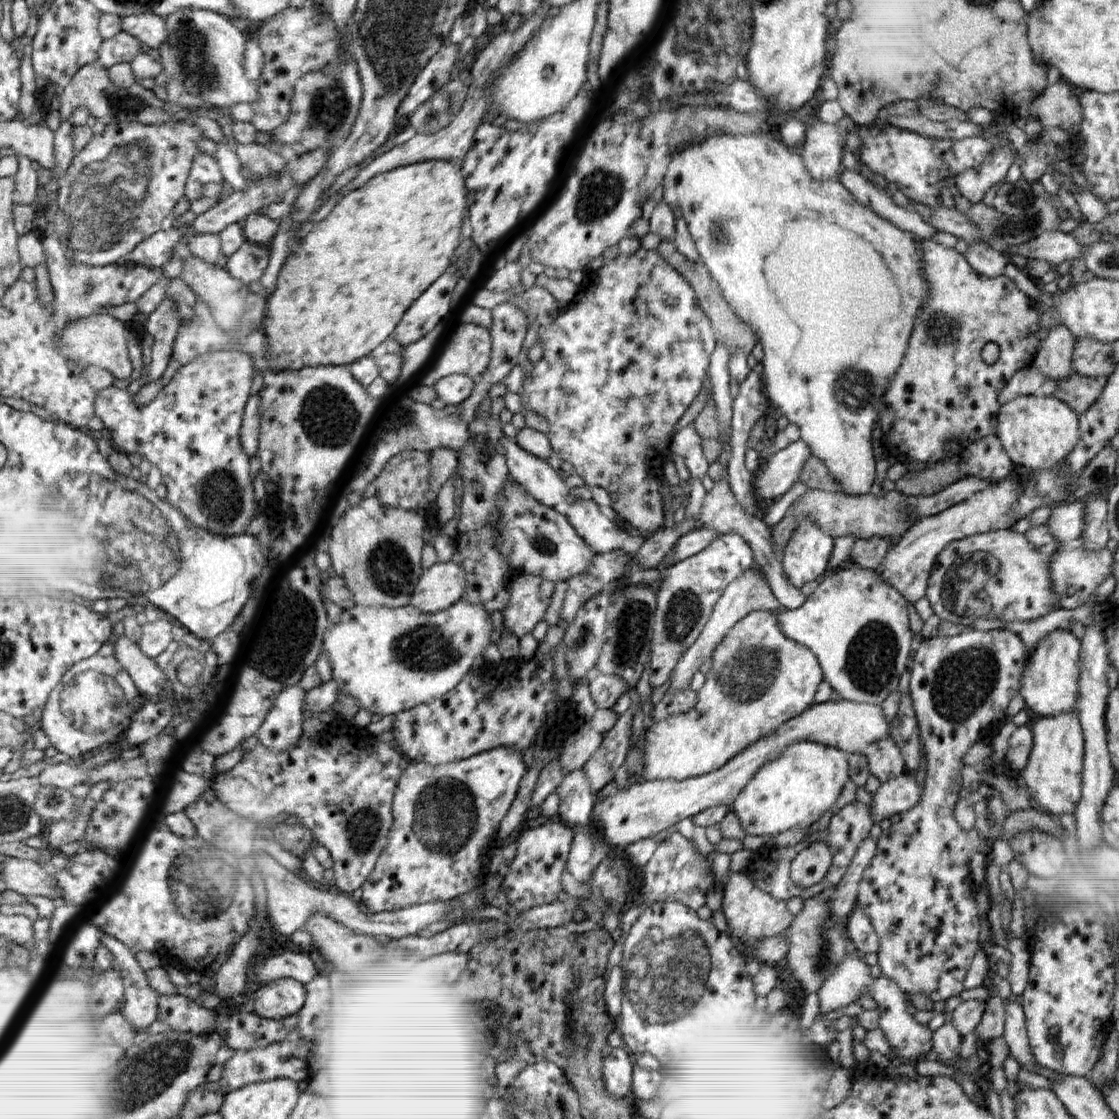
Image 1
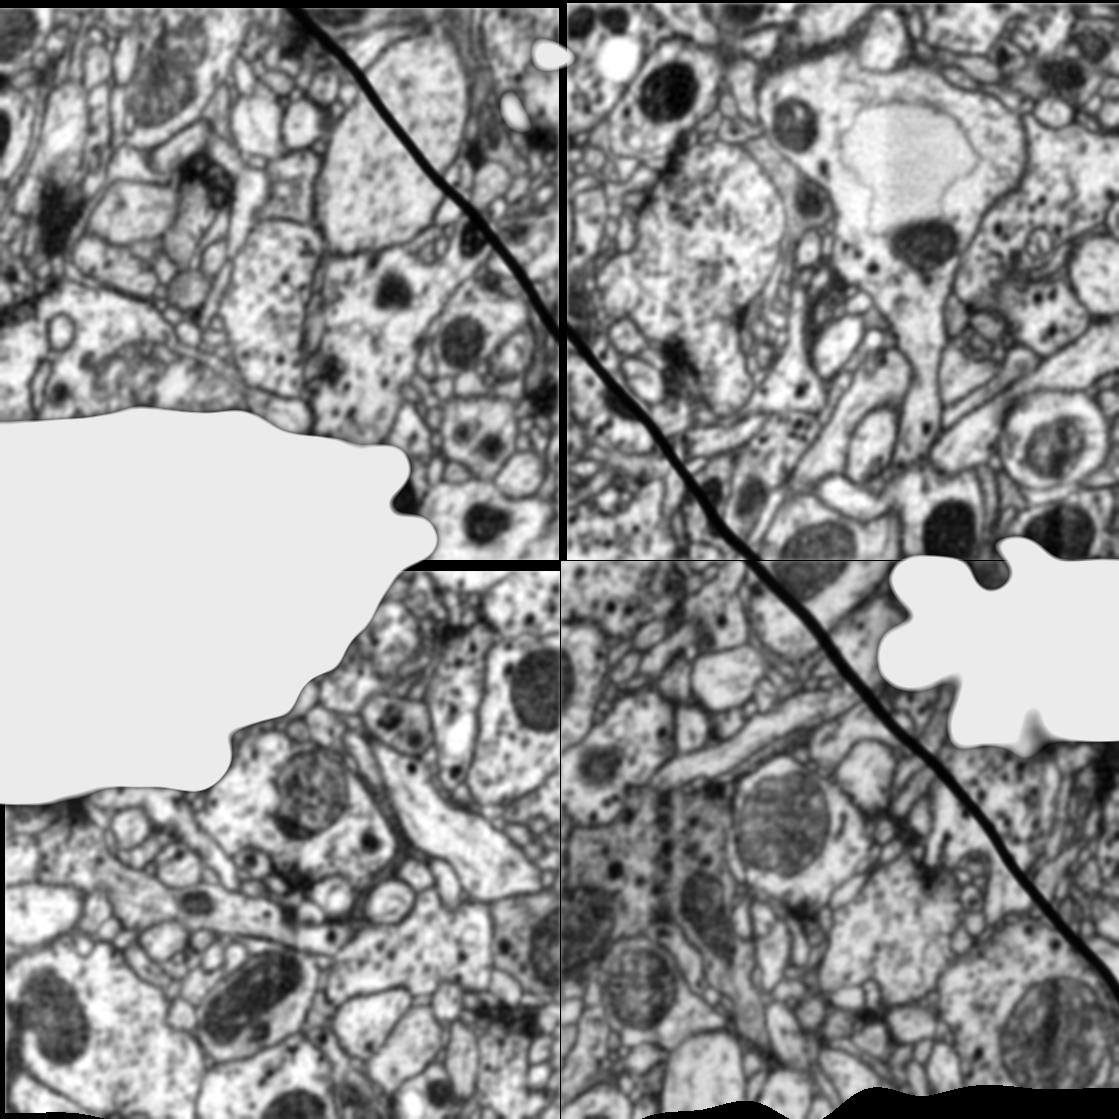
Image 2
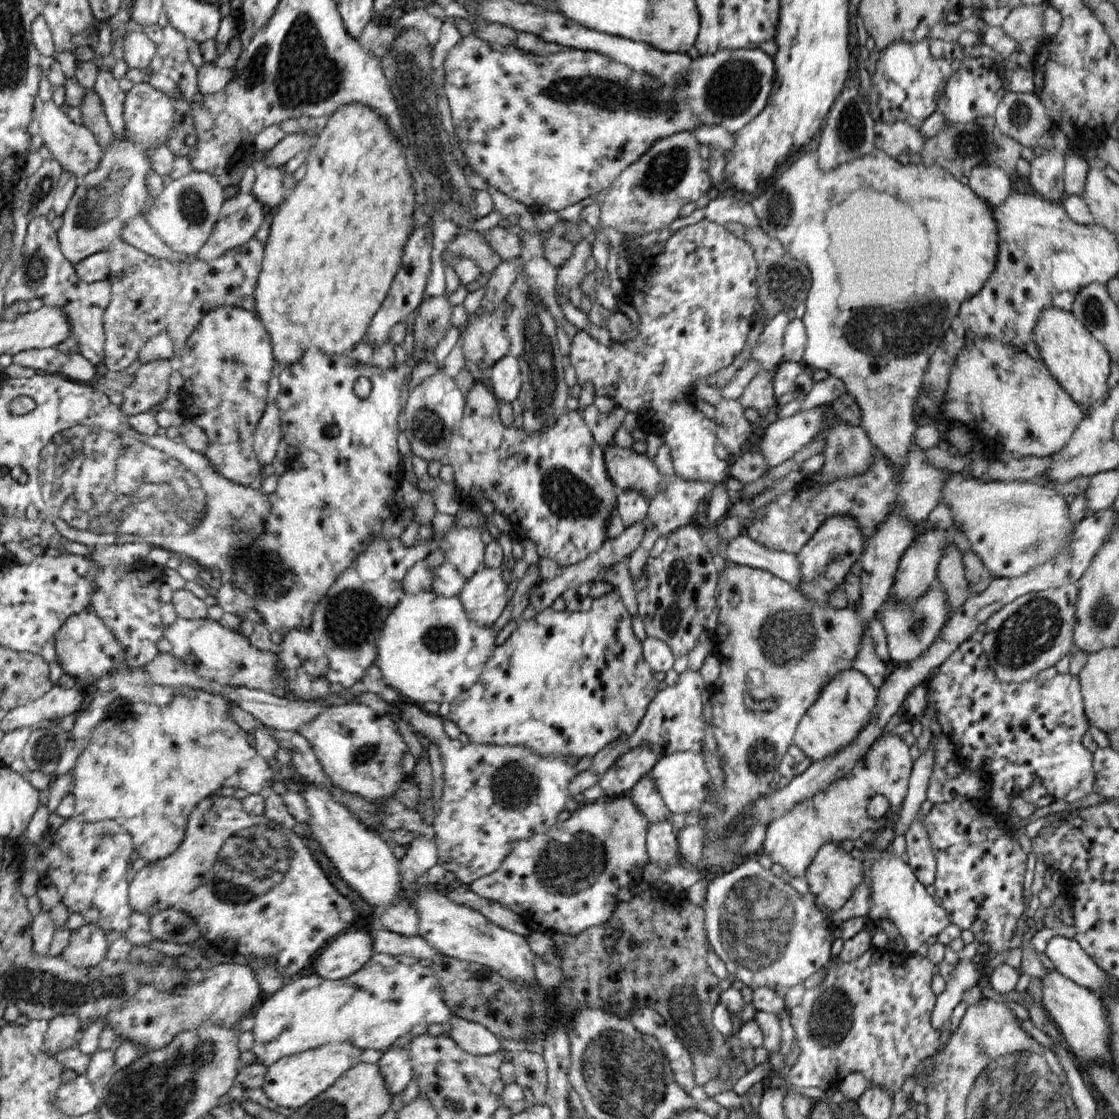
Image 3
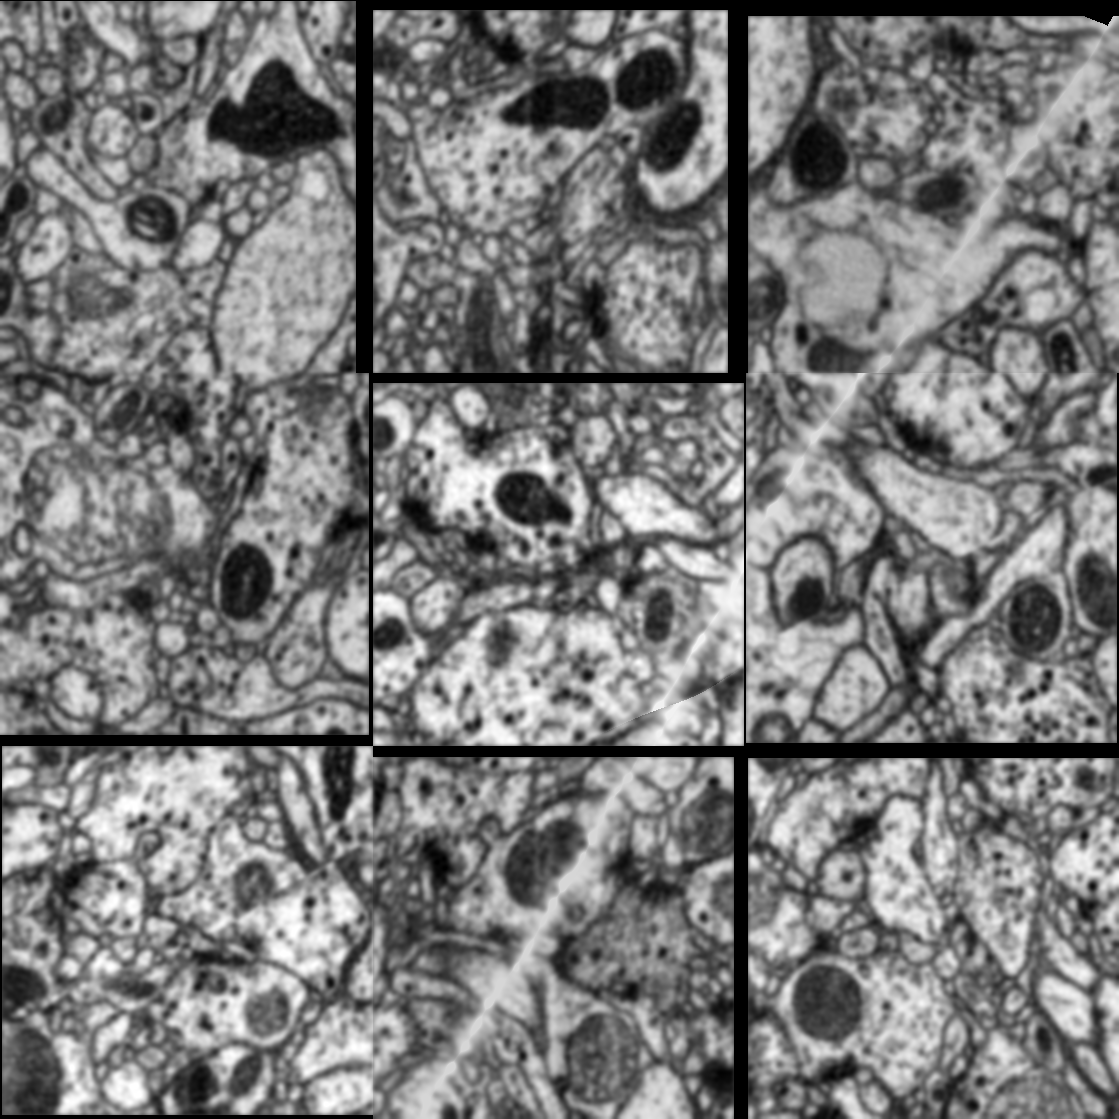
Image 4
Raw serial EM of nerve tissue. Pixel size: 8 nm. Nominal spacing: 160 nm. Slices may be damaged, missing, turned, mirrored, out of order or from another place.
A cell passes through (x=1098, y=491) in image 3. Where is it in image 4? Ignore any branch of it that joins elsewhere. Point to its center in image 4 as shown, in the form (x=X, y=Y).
(x=1027, y=498)

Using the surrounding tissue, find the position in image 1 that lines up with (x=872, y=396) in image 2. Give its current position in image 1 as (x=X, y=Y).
(x=791, y=528)

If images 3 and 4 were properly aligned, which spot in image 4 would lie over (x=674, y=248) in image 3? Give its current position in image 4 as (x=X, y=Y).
(x=621, y=258)

